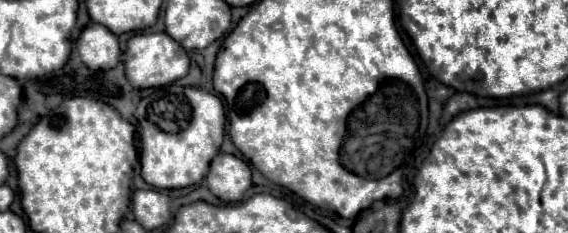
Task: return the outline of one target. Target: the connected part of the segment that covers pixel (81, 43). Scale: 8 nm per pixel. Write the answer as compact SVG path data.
M89 23L77 39L81 61L93 69L113 69L119 63L121 49L117 37L99 23Z

